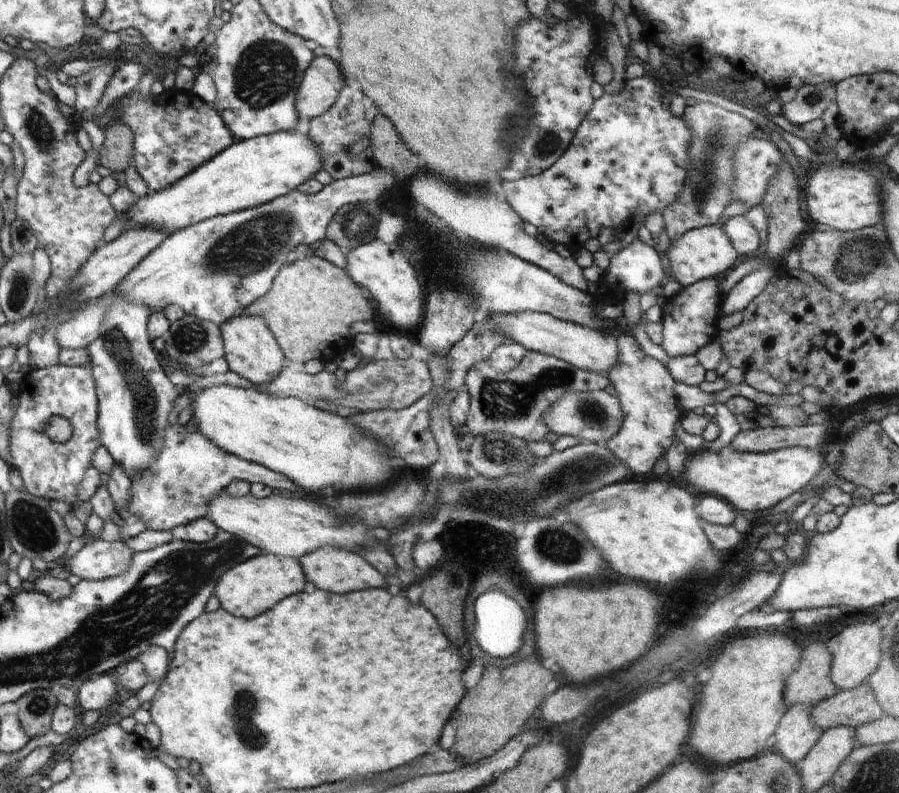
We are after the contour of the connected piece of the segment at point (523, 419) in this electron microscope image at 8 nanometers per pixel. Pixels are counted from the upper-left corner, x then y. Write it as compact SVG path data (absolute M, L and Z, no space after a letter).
M527 351L520 364L508 372L497 371L488 360L480 361L468 369L465 376L465 385L469 394L469 409L464 430L459 436L470 438L478 437L479 434L502 433L509 434L522 440L530 437L534 440L546 440L545 436L550 431L541 418L550 405L560 401L564 393L568 391L595 391L606 388L611 383L606 373L597 373L591 370L576 368L565 360L536 351Z

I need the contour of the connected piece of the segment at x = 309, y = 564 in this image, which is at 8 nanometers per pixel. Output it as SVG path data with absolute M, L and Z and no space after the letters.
M340 547L320 548L316 552L310 552L304 557L300 557L304 572L308 572L308 582L312 582L316 588L336 592L336 594L346 594L354 590L368 590L368 588L386 588L388 584L383 578L383 574L370 566L362 555L341 549Z

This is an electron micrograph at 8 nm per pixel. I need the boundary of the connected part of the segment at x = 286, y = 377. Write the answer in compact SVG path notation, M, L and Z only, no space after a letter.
M398 357L381 360L372 359L360 363L352 371L348 371L345 378L340 382L337 381L337 376L334 373L325 370L315 375L308 374L304 371L304 364L291 360L285 362L282 373L274 378L274 381L267 382L267 385L255 385L228 368L223 373L194 376L194 382L189 386L188 391L195 393L216 385L254 389L281 397L296 397L311 404L316 400L326 400L326 402L334 402L336 405L342 404L342 406L348 406L348 408L358 408L362 412L380 409L397 411L409 407L432 390L432 380L427 361L412 357L407 359Z

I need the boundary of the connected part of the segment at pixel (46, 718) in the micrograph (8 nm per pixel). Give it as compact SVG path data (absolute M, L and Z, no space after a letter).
M36 689L19 698L16 706L19 721L31 740L51 730L51 720L59 703L56 692L50 689Z

